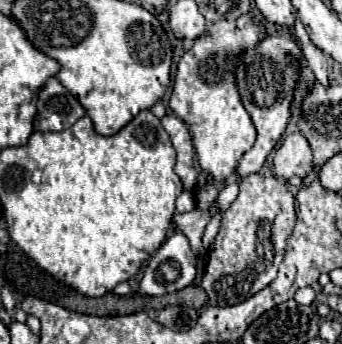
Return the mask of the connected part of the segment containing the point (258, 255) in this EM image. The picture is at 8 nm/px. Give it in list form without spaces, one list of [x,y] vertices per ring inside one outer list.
[[[251,174],[239,182],[239,196],[223,214],[219,234],[215,238],[213,248],[209,250],[209,262],[205,268],[205,276],[201,280],[201,288],[207,292],[207,302],[211,306],[233,306],[241,304],[265,286],[275,280],[275,270],[283,262],[287,238],[295,226],[295,196],[289,192],[287,184],[275,176]]]

